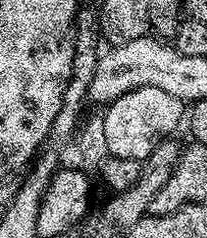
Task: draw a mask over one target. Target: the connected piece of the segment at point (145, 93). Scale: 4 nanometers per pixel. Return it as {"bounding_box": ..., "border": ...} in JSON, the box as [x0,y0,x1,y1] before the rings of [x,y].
{"bounding_box":[103,89,184,161],"border":[[[132,89],[105,108],[103,119],[109,154],[116,159],[141,161],[148,157],[148,153],[152,153],[152,149],[156,149],[158,143],[171,138],[181,123],[183,126],[184,103],[172,97],[172,93],[164,93],[164,89]]]}

